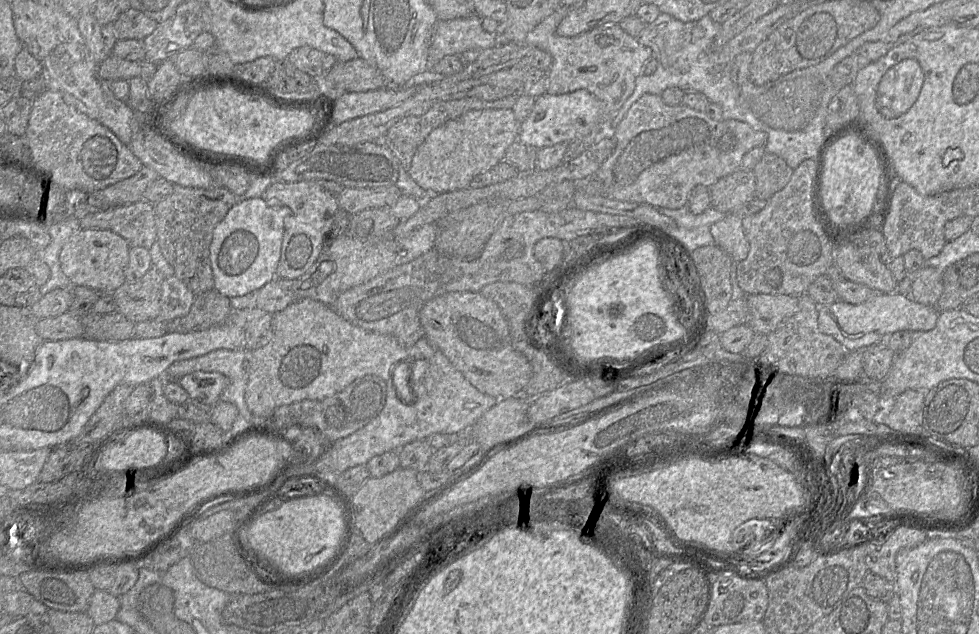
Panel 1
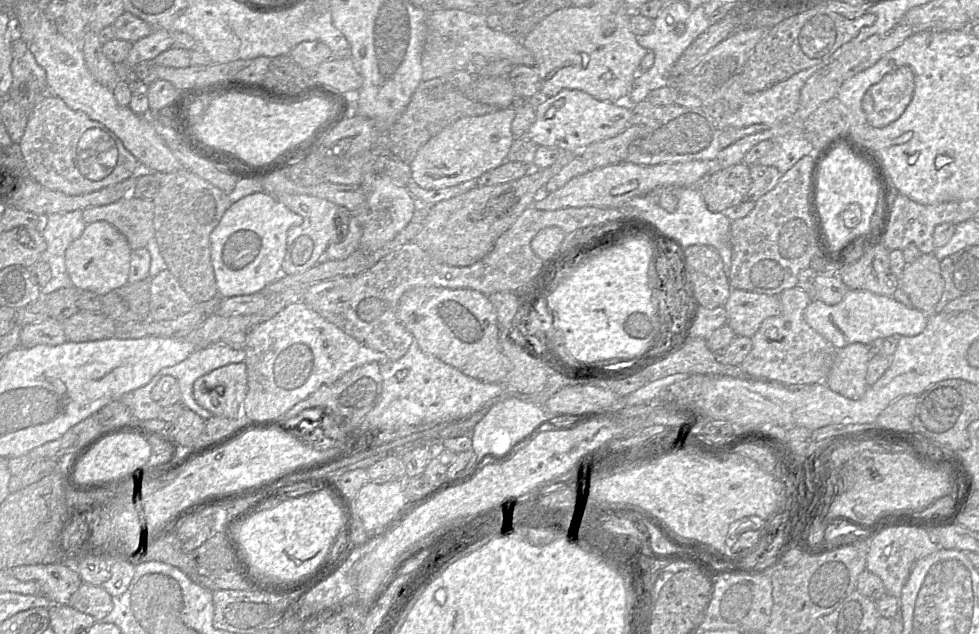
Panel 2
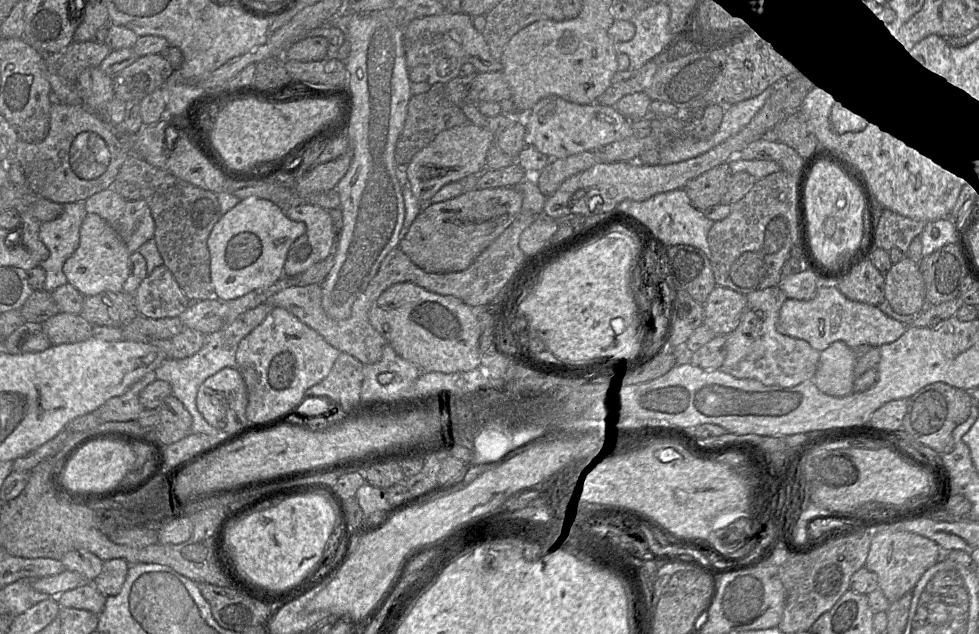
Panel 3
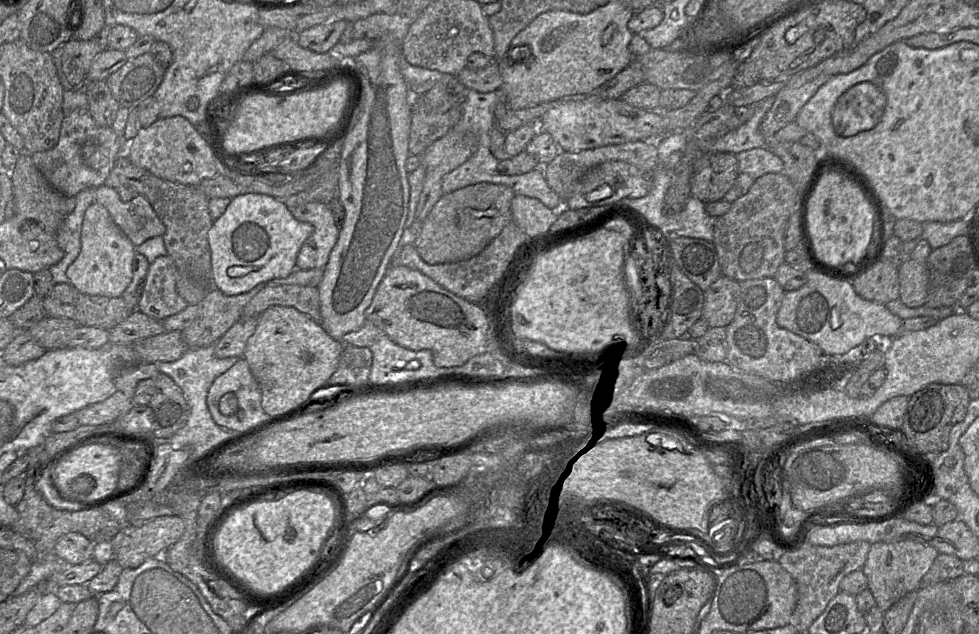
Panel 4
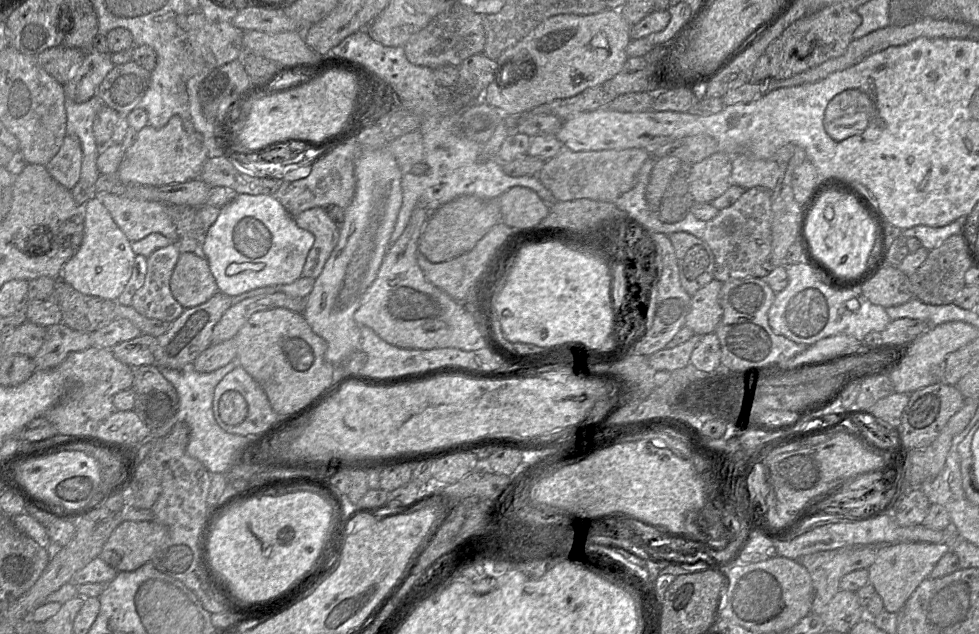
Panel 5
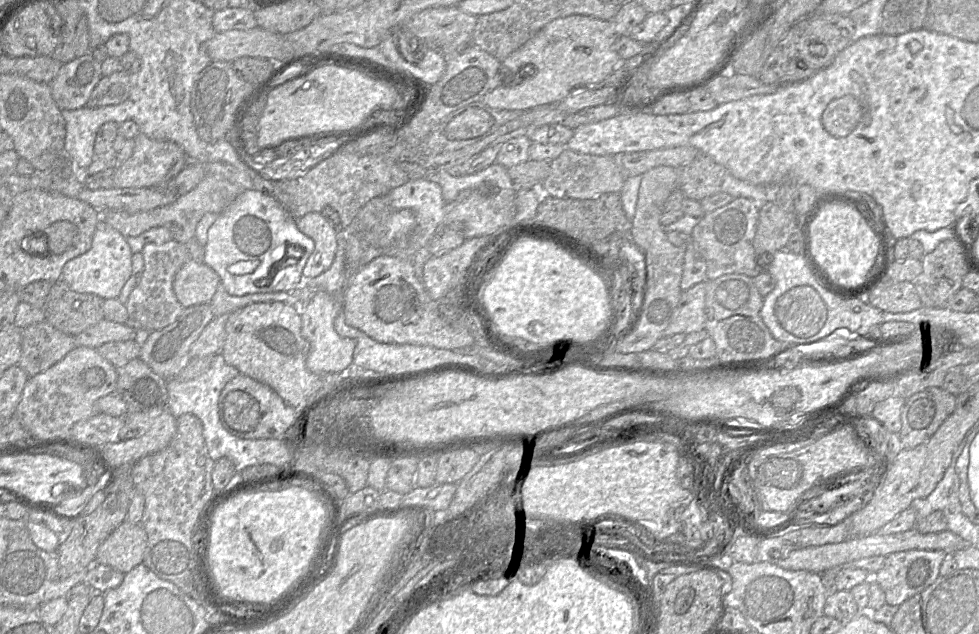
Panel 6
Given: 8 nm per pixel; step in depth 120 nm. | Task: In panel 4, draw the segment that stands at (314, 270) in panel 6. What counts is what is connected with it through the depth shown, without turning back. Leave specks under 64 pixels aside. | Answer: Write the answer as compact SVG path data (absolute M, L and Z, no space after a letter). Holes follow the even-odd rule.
M304 203L297 208L291 208L290 212L296 220L306 222L313 228L311 236L303 242L297 254L295 269L324 269L339 237L339 228L327 204Z

